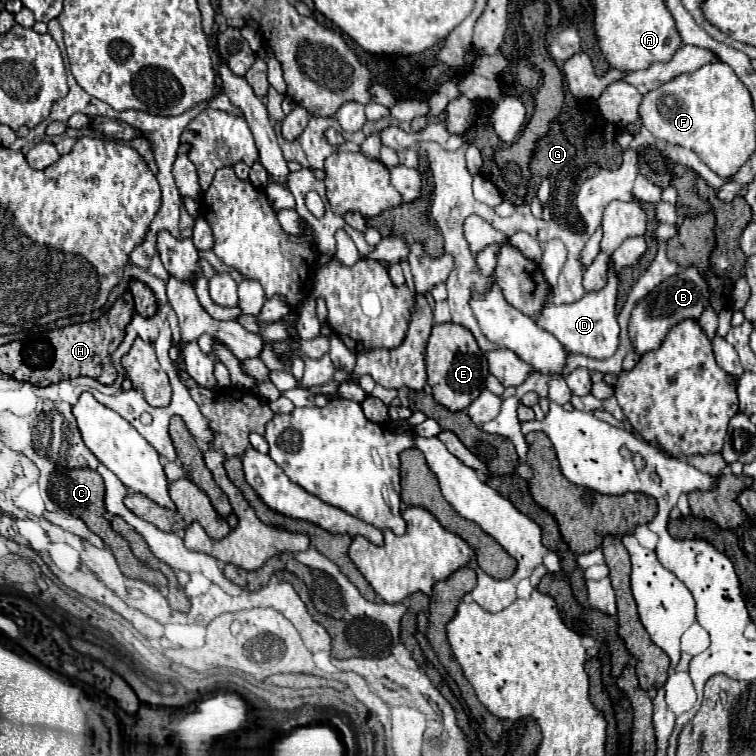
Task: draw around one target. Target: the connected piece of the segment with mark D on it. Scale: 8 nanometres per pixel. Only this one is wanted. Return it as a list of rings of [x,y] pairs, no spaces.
[[[608,268],[608,284],[600,292],[588,292],[578,302],[572,304],[546,304],[540,316],[536,318],[538,326],[546,332],[554,334],[558,342],[572,354],[584,354],[590,358],[610,358],[618,350],[620,342],[620,326],[616,320],[614,304],[616,304],[616,288],[618,288],[618,274],[616,270]]]

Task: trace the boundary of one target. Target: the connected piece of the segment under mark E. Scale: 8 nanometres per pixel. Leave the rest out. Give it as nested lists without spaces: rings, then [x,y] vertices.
[[[452,322],[436,324],[432,328],[426,348],[426,370],[428,370],[428,384],[432,386],[436,402],[440,402],[452,412],[468,408],[484,390],[484,380],[488,376],[486,360],[470,330]]]

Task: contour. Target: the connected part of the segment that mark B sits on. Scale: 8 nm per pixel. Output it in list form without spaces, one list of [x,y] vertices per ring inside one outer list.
[[[694,266],[682,268],[678,274],[664,280],[646,298],[642,298],[636,304],[636,308],[632,310],[628,334],[630,334],[630,340],[634,344],[634,350],[638,354],[646,354],[646,352],[656,350],[658,346],[662,346],[662,342],[664,342],[666,334],[670,332],[670,328],[674,328],[678,322],[682,322],[686,318],[698,320],[702,316],[702,312],[708,304],[708,298],[710,298],[708,284]]]

